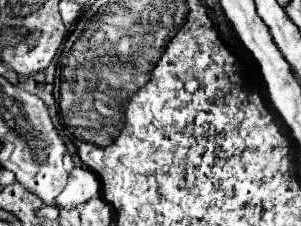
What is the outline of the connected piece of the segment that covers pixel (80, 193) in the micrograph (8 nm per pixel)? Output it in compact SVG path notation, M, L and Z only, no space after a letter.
M75 166L69 172L67 186L57 196L57 206L59 208L77 208L77 206L85 204L87 200L91 200L93 196L97 196L97 194L99 194L97 176L93 172L89 172L87 168Z

